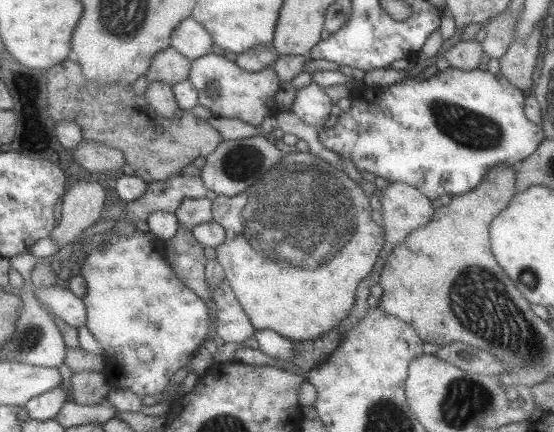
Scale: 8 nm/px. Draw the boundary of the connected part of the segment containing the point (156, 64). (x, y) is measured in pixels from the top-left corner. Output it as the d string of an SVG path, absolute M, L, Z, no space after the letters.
M170 46L156 54L145 76L149 84L161 81L173 88L181 81L189 79L191 64L189 58Z

